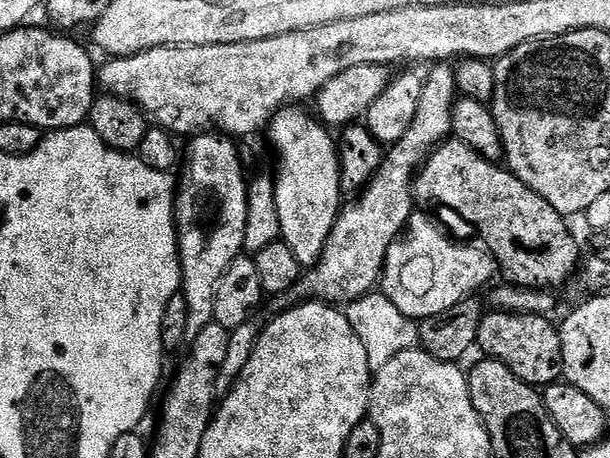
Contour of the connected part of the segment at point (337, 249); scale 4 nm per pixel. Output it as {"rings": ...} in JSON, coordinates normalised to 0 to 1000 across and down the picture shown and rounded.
{"rings":[[[713,140],[702,151],[707,155],[698,155],[690,227],[684,227],[684,253],[677,253],[670,288],[664,288],[657,306],[639,312],[628,356],[584,430],[590,432],[557,456],[556,478],[546,489],[546,507],[523,570],[484,618],[480,642],[490,648],[485,653],[570,664],[607,642],[623,622],[631,559],[649,520],[662,509],[684,450],[677,430],[680,382],[713,321],[734,308],[741,290],[739,234],[749,221],[749,162],[736,146],[733,140]]]}

